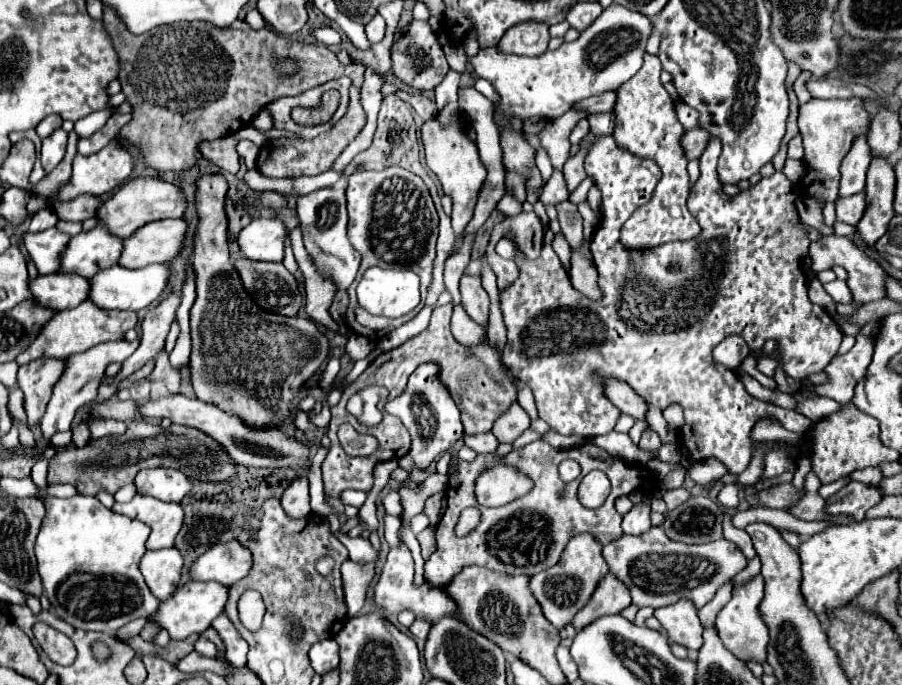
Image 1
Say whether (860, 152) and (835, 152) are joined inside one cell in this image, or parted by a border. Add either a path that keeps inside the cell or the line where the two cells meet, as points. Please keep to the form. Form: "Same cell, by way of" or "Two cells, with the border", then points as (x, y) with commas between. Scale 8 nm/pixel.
Two cells, with the border (840, 197), (840, 167), (842, 161), (849, 153), (855, 138), (867, 130)

